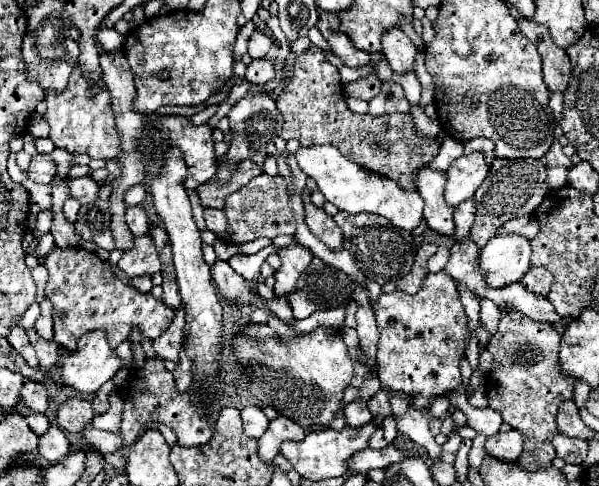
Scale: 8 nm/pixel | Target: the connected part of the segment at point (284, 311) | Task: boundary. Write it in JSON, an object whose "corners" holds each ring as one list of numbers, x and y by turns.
{"corners":[[273,298,271,302,267,302,267,300,263,300,267,306,269,306,269,310,273,310,283,322,289,322,289,324,293,324,295,322,295,316,293,316,293,310,291,310,291,306,289,306,289,302,287,300,277,300,277,298]]}

